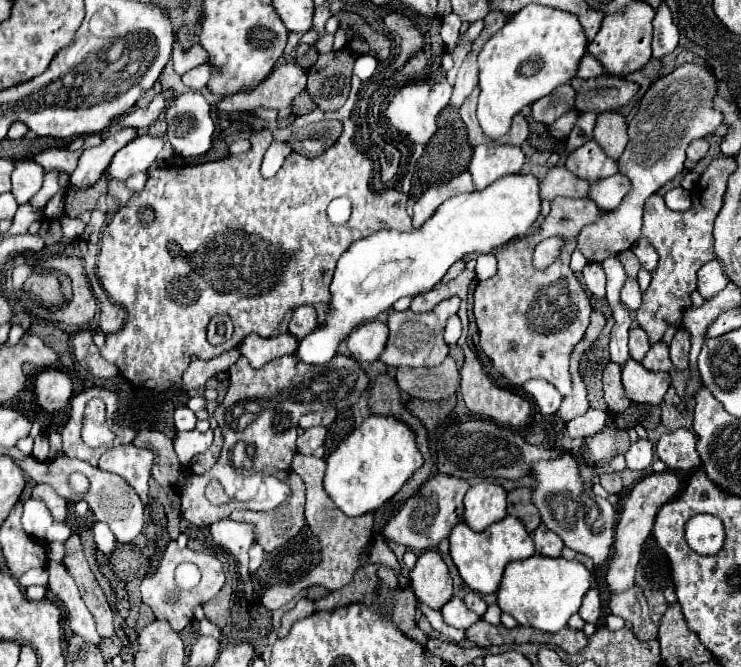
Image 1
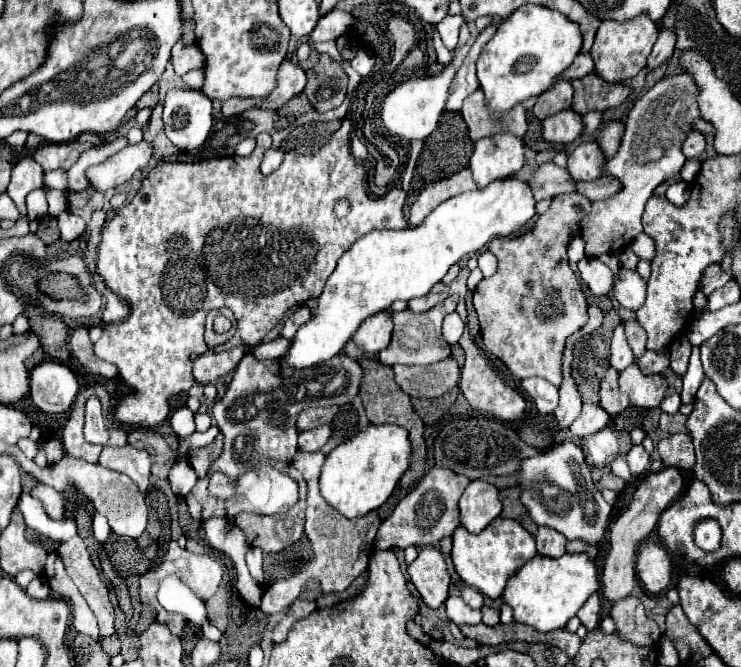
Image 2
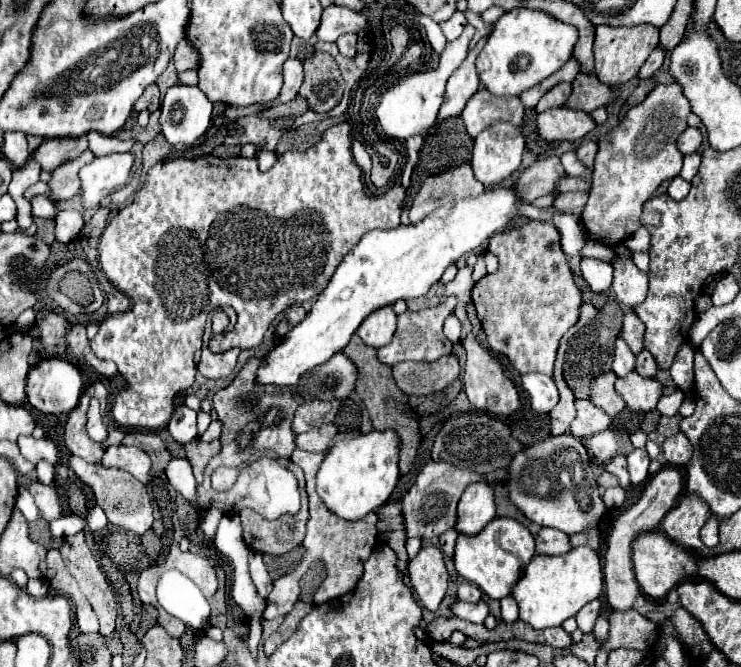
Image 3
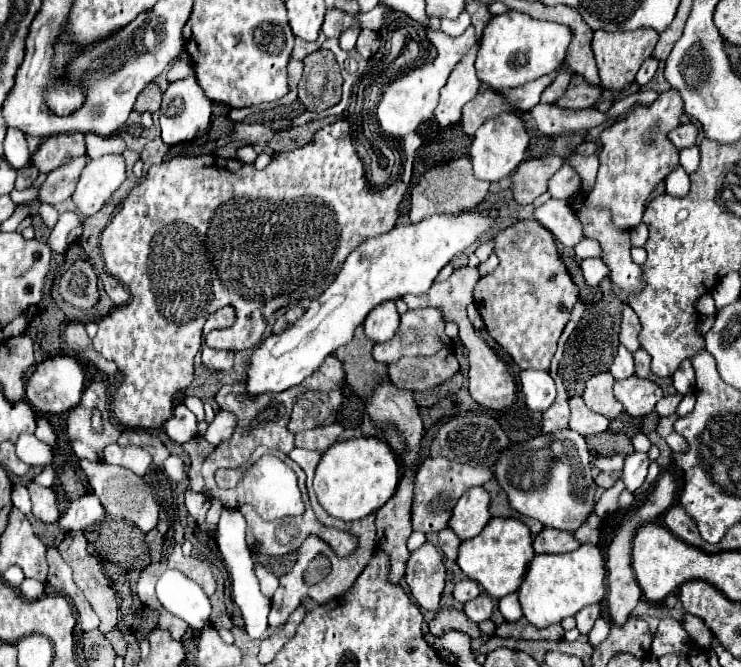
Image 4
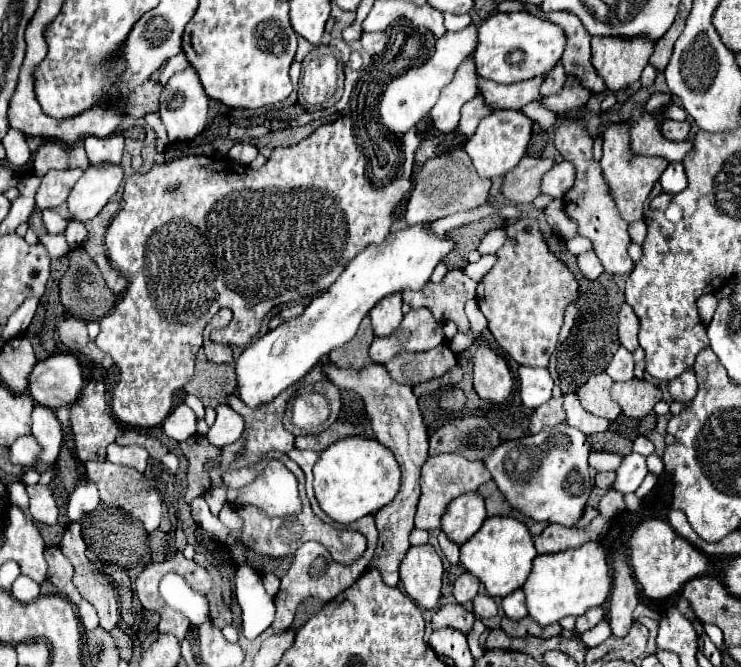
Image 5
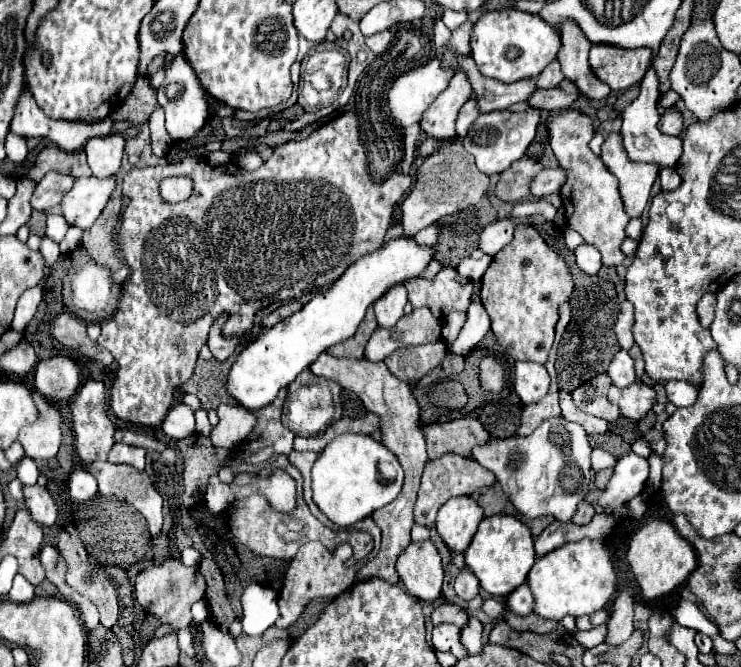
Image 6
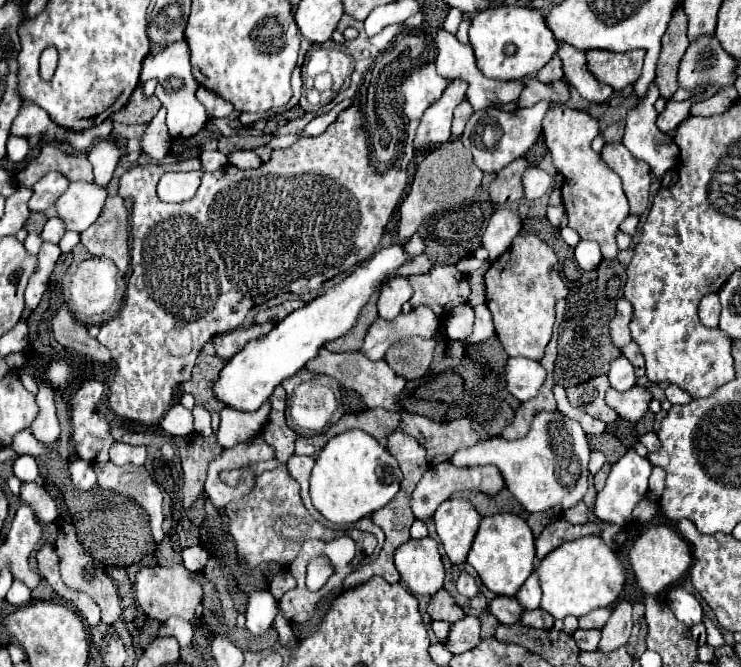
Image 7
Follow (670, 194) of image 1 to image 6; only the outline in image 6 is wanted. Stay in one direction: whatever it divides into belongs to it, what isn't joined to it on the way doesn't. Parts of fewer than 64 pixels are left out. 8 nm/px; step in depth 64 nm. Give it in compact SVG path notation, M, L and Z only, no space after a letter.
M665 168L659 173L661 188L663 191L670 191L672 188L680 186L680 176L676 172L676 168Z

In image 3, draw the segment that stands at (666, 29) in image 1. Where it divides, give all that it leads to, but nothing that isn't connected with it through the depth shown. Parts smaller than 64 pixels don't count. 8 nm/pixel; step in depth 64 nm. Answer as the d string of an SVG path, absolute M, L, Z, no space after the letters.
M656 48L650 56L648 56L648 60L644 62L644 68L640 68L640 72L638 72L638 80L646 80L646 78L650 78L660 66L662 66L662 62L664 62L664 50L660 50L660 48Z

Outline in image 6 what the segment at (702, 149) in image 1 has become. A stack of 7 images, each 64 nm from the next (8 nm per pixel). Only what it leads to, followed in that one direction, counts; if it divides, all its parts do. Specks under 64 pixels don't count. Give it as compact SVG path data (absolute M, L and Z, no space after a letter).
M668 108L668 110L666 110L666 114L662 114L662 116L660 116L658 128L660 128L660 132L664 132L664 134L680 136L680 134L682 134L682 130L684 130L682 114L680 114L676 108Z

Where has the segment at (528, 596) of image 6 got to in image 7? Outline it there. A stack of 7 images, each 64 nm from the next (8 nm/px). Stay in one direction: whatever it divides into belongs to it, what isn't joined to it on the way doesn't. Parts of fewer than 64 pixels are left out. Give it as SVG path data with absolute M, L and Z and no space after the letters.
M532 572L528 576L528 580L524 582L524 586L518 590L516 598L520 600L520 604L524 604L526 610L534 610L540 606L542 600L542 590L540 590L540 578L538 572Z

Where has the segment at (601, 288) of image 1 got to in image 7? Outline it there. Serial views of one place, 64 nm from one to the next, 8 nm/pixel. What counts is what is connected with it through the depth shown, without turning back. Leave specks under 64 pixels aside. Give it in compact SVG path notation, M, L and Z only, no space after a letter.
M580 240L580 244L576 244L574 248L574 258L582 270L596 270L602 262L600 246L592 240Z

